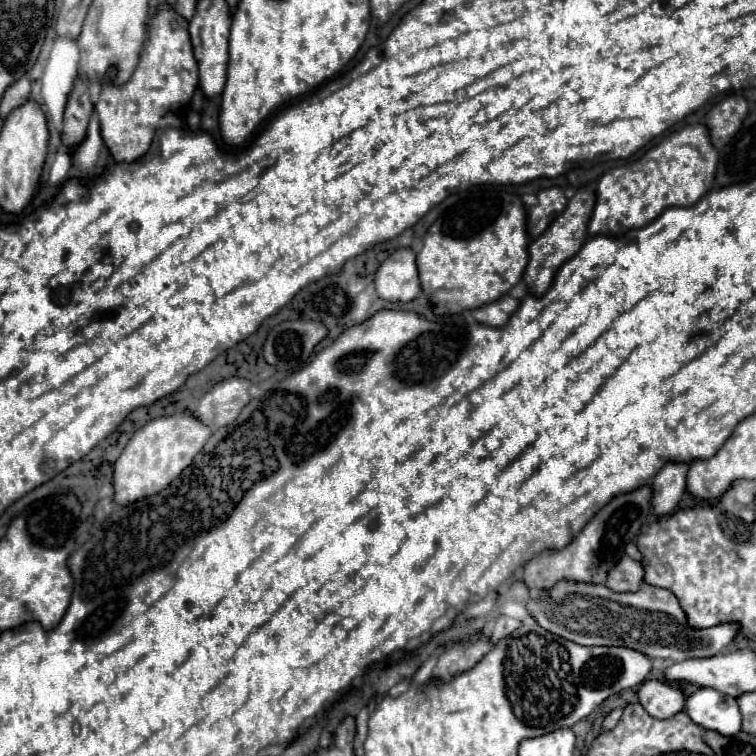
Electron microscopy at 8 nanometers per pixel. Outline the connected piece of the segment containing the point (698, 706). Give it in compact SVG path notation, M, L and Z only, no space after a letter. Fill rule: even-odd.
M700 688L688 696L686 714L694 724L722 732L722 736L734 736L734 732L740 732L742 716L736 698L714 688Z

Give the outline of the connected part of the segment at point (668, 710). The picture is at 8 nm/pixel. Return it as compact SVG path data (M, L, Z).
M646 680L638 690L638 700L644 706L644 710L654 718L672 718L674 714L682 712L684 708L684 694L676 684L666 684L664 680Z

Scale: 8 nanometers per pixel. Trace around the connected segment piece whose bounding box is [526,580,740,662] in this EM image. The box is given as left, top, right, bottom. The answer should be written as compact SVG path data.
M560 580L552 588L532 590L530 596L526 608L544 630L580 646L626 646L646 654L648 658L664 658L672 662L710 658L728 648L740 632L738 622L692 628L674 594L646 582L642 582L636 592L620 594L604 584Z

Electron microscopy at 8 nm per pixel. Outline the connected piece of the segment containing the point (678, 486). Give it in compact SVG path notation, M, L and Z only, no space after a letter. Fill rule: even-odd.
M668 462L652 480L654 484L654 512L656 514L670 514L684 490L686 490L686 474L688 474L688 464L686 462Z

